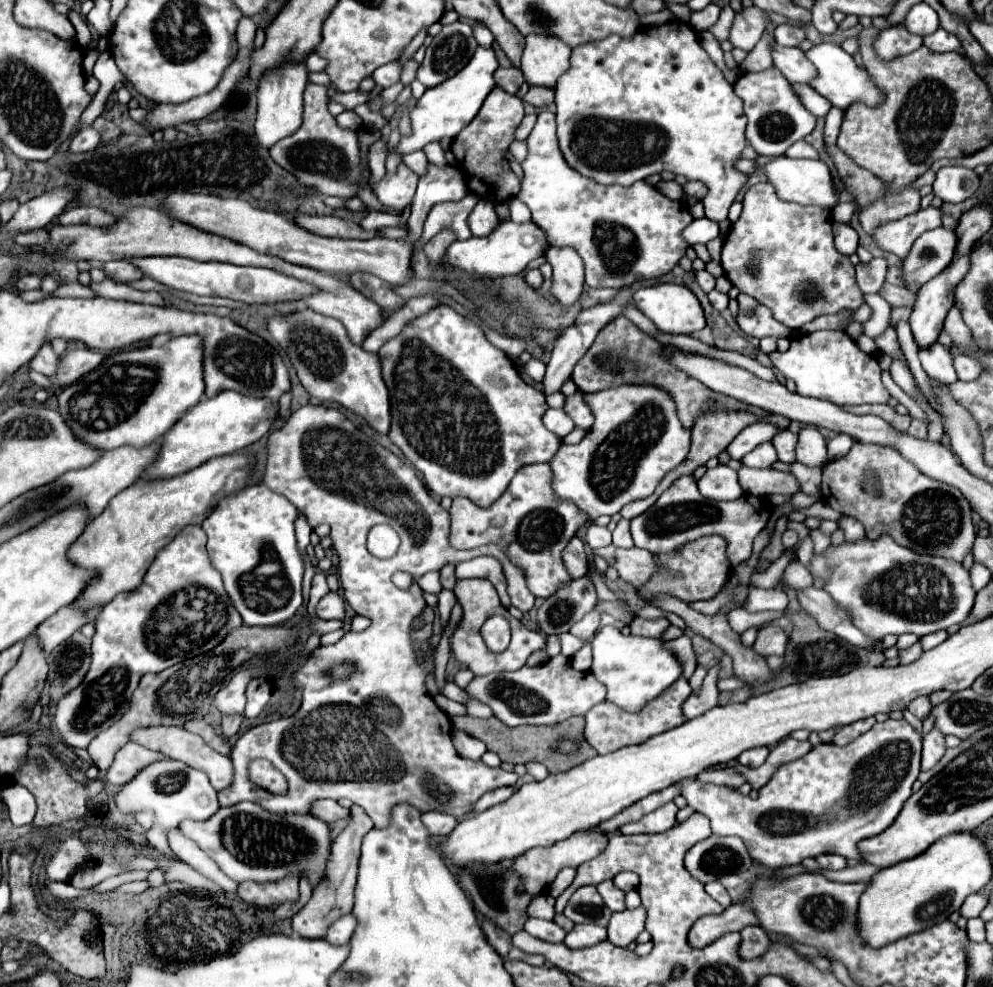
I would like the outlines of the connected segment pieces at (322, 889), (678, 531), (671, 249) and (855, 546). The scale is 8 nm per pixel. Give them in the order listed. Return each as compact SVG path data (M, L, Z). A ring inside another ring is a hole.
M358 805L350 807L350 823L348 827L334 839L332 843L332 857L328 863L328 873L326 873L326 881L322 881L322 885L318 885L310 897L310 901L294 915L292 919L292 929L294 933L302 935L302 937L326 937L326 929L330 925L330 921L334 921L338 915L350 913L352 911L352 903L354 903L354 885L356 885L356 873L358 873L358 859L360 859L360 843L362 837L374 827L374 823L370 821L370 817L366 815L366 811Z
M684 475L672 483L668 491L660 495L660 499L640 517L630 521L634 545L640 549L648 549L650 553L670 553L670 549L678 549L688 541L696 541L704 535L722 535L728 541L728 561L738 565L752 555L752 541L756 533L760 533L770 519L770 503L756 495L742 495L730 503L716 503L700 495L696 487L696 479L692 475Z
M550 111L538 115L536 127L528 135L526 143L528 143L528 157L522 163L524 179L520 183L518 199L528 205L528 209L532 211L532 221L546 231L550 245L556 247L570 245L578 251L578 255L586 265L586 285L620 289L624 285L632 285L634 281L660 277L668 273L680 261L680 257L686 255L688 243L682 239L680 233L686 225L690 225L692 215L686 211L684 205L680 205L680 201L668 199L646 181L638 181L632 187L618 187L618 185L606 187L570 169L558 149L556 121L554 113Z
M882 535L876 541L862 539L830 547L824 555L814 555L808 569L814 577L826 581L824 589L836 603L850 609L854 625L864 635L872 637L874 645L890 633L916 633L918 637L924 637L948 629L954 623L962 623L968 617L976 595L970 587L970 573L962 563L914 553L888 535Z

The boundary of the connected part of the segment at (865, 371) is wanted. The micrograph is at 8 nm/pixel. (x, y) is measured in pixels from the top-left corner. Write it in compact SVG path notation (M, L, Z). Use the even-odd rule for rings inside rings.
M814 331L794 337L786 353L770 353L774 369L796 383L796 393L832 401L836 405L862 405L862 403L888 403L890 393L880 381L880 367L874 355L862 353L854 339L844 331Z

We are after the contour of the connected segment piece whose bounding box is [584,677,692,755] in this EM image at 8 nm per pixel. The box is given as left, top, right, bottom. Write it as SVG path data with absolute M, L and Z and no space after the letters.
M680 677L680 681L676 681L674 685L670 685L660 697L656 697L654 701L650 701L640 713L636 715L630 715L630 713L624 713L620 711L616 705L612 705L610 701L602 701L598 703L596 707L590 709L590 713L586 715L586 729L584 729L584 737L586 741L600 753L612 753L612 751L618 751L622 747L628 747L628 745L638 745L638 743L644 743L646 739L654 737L654 735L660 735L668 729L674 729L678 725L682 725L686 721L684 713L682 713L682 705L684 701L690 697L692 689L688 685L688 681L684 677Z

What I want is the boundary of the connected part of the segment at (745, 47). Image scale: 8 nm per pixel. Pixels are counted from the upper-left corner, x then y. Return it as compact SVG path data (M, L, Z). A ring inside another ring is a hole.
M750 7L750 9L744 9L742 13L738 13L734 19L732 31L730 31L732 47L738 47L746 53L750 49L754 49L754 45L760 41L762 33L764 33L766 19L768 19L768 13L760 11L758 7Z

